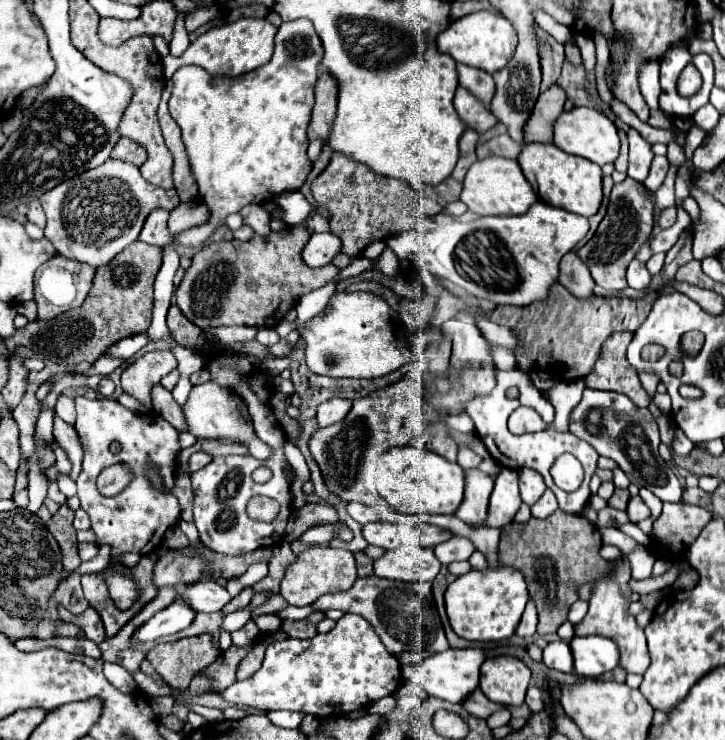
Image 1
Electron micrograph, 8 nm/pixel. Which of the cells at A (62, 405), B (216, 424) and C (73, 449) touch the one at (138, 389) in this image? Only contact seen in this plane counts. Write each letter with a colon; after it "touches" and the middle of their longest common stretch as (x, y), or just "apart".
A: apart
B: apart
C: apart

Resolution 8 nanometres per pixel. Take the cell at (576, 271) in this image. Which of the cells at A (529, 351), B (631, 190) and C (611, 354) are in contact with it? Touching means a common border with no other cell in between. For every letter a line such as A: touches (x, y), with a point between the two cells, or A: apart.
A: touches (571, 293)
B: touches (587, 268)
C: apart

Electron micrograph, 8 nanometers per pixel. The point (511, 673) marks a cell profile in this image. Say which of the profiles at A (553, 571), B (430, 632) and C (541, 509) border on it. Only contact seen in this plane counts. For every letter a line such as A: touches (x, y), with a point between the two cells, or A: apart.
A: apart
B: apart
C: apart

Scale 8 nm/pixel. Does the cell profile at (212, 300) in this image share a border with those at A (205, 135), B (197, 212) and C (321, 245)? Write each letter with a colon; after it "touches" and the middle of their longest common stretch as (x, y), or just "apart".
A: touches (203, 246)
B: apart
C: touches (305, 262)

